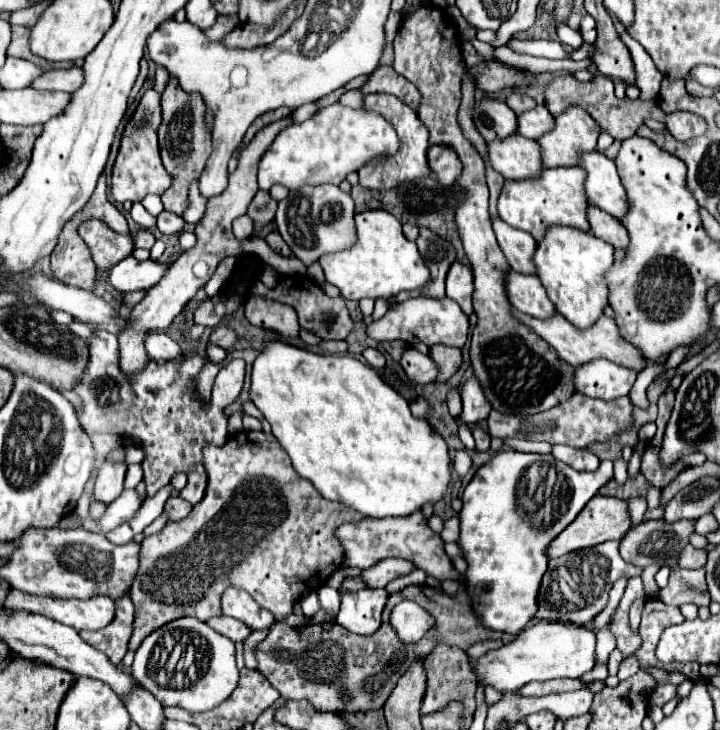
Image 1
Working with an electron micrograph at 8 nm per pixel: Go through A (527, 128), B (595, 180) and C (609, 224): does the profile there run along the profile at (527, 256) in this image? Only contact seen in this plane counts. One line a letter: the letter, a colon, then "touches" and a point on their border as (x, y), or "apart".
A: apart
B: apart
C: apart

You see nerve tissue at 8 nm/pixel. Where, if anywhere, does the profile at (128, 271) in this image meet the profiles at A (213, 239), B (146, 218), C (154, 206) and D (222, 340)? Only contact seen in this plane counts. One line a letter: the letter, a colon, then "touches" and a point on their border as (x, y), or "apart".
A: touches (161, 278)
B: apart
C: apart
D: apart

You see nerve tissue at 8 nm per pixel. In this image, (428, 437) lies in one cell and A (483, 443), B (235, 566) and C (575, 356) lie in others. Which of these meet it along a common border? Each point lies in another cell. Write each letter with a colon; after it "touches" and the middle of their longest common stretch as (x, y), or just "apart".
A: apart
B: touches (310, 481)
C: apart

